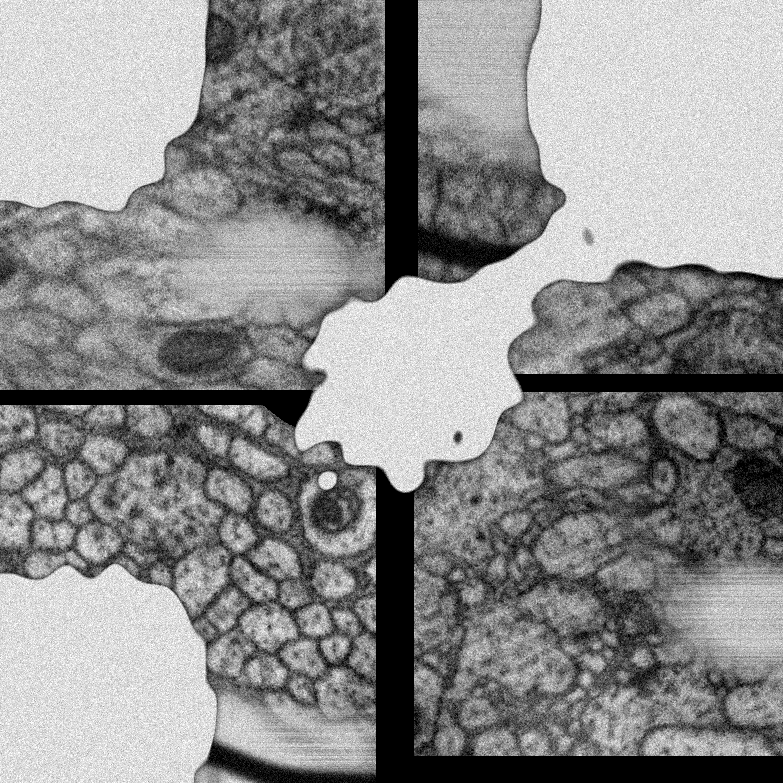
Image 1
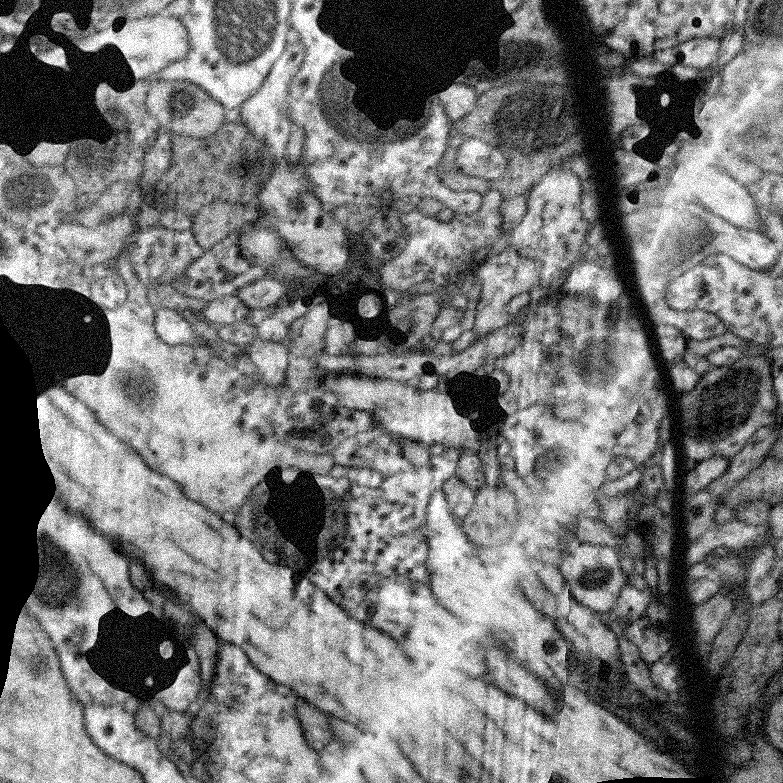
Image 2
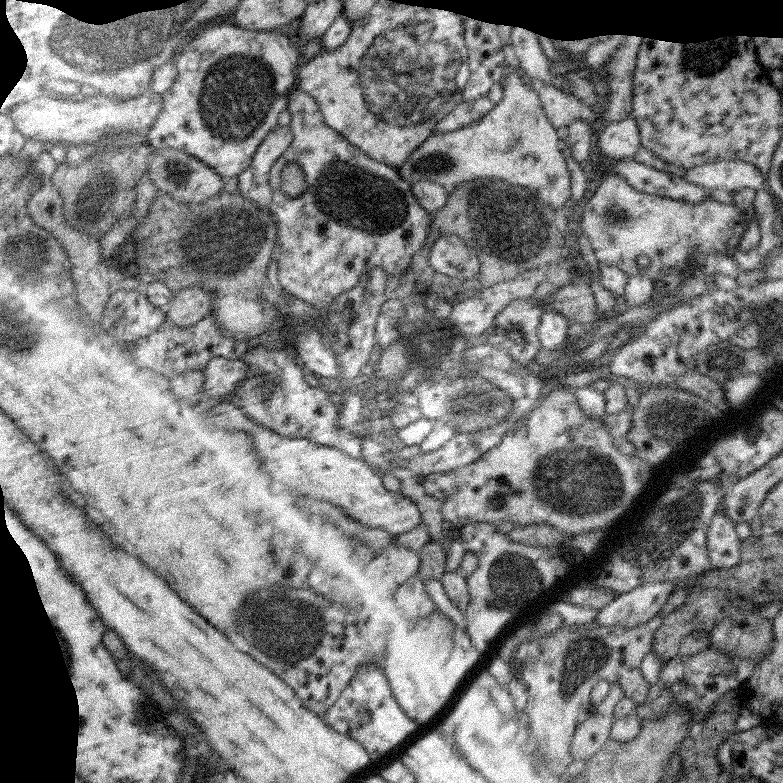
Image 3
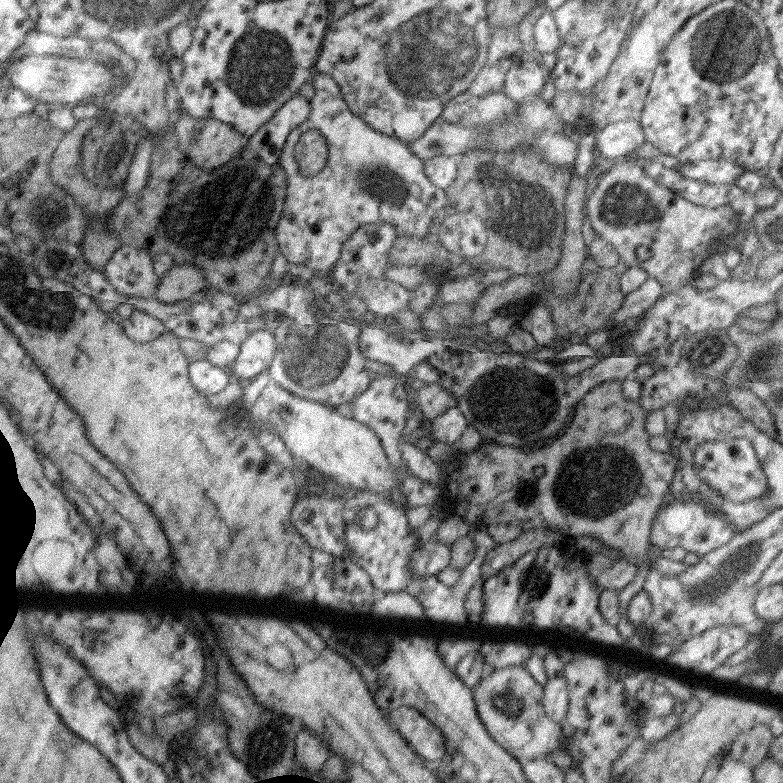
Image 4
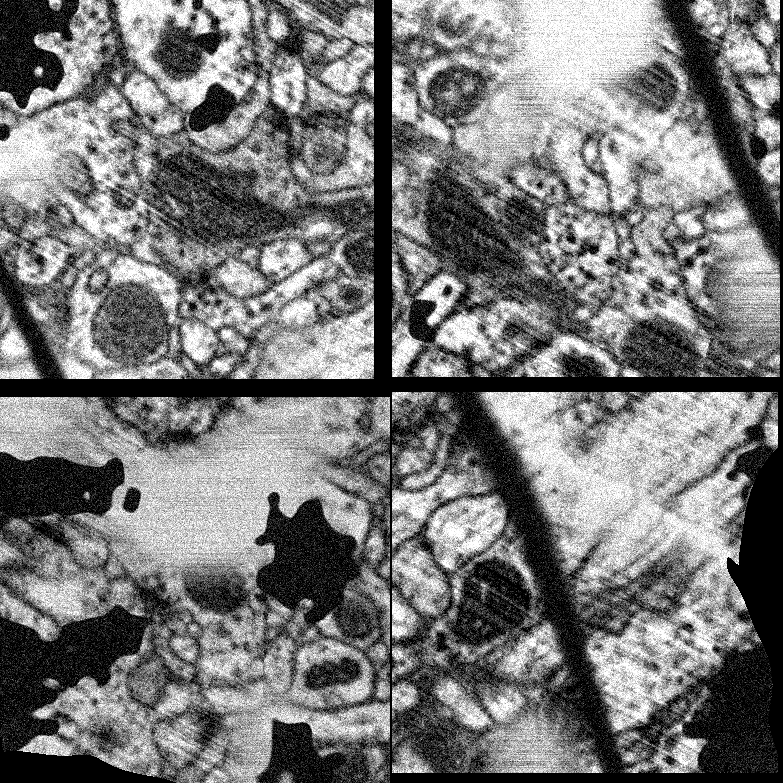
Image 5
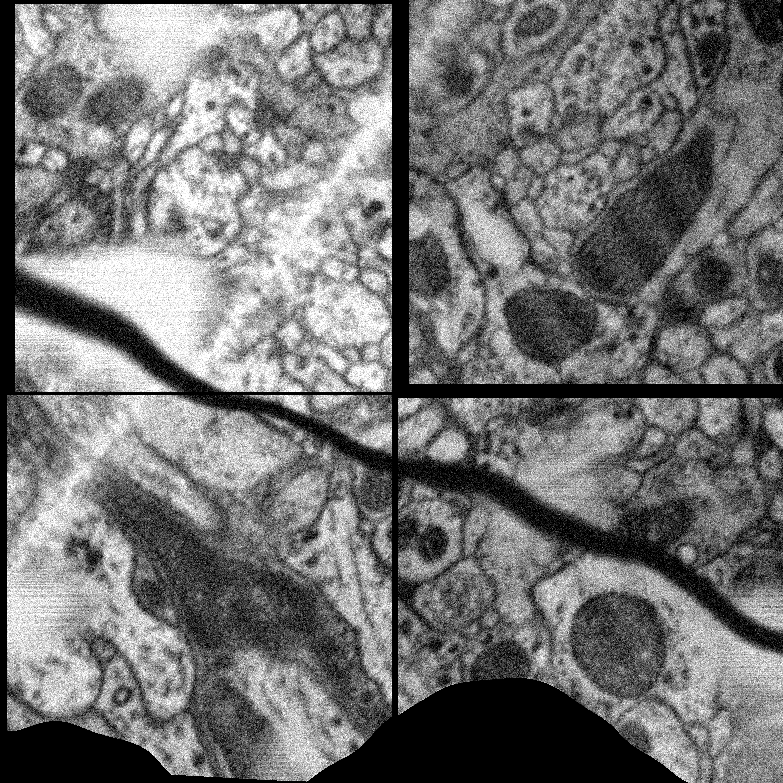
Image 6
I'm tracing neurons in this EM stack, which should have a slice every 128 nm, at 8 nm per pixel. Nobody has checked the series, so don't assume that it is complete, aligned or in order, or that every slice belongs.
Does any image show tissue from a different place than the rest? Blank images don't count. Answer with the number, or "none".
1

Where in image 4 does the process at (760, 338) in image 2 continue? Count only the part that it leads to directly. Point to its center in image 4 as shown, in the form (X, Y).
(731, 468)

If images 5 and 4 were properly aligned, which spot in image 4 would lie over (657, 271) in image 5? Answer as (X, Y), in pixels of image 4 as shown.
(613, 401)

